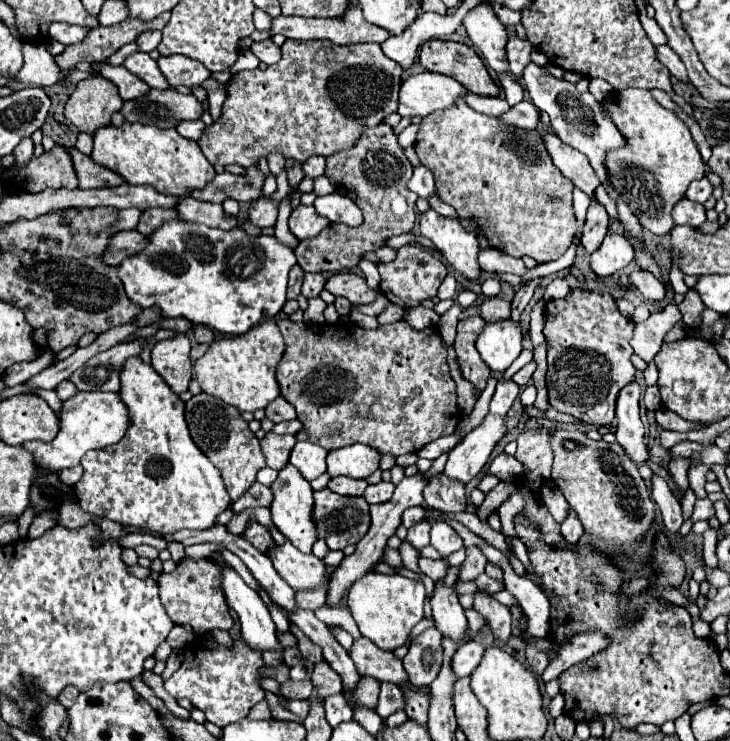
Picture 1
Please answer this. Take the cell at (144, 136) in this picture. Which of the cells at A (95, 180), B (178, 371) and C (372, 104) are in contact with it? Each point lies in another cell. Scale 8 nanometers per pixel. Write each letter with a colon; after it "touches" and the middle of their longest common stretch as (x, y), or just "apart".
A: touches (107, 168)
B: apart
C: touches (203, 153)

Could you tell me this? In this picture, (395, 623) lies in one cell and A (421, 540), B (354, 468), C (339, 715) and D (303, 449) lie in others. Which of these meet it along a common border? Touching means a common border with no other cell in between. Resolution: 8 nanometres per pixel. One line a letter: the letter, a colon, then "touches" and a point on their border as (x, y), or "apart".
A: apart
B: apart
C: apart
D: apart

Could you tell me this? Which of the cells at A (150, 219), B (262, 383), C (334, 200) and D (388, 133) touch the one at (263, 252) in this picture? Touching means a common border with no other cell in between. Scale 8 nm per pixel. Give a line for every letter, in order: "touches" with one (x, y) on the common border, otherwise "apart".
A: touches (162, 224)
B: touches (252, 326)
C: apart
D: touches (295, 256)

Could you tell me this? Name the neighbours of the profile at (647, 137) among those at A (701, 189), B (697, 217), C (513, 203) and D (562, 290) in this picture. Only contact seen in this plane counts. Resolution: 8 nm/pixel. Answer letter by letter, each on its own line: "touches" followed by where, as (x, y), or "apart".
A: touches (691, 182)
B: touches (672, 210)
C: apart
D: apart

